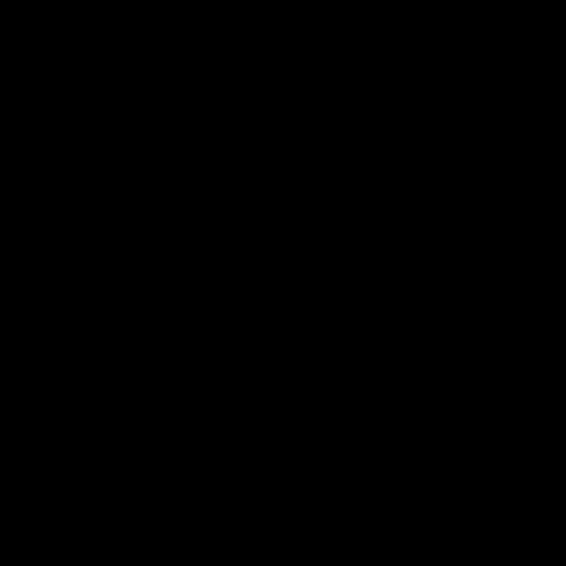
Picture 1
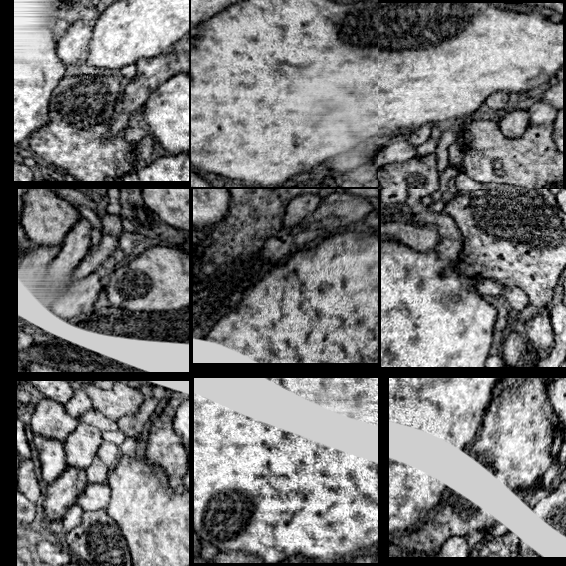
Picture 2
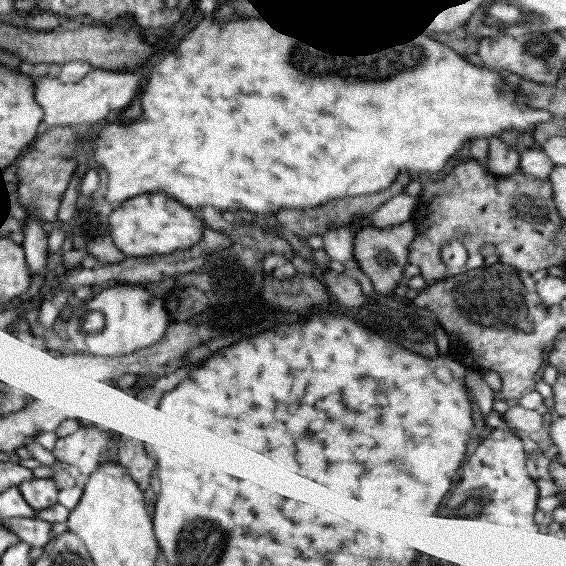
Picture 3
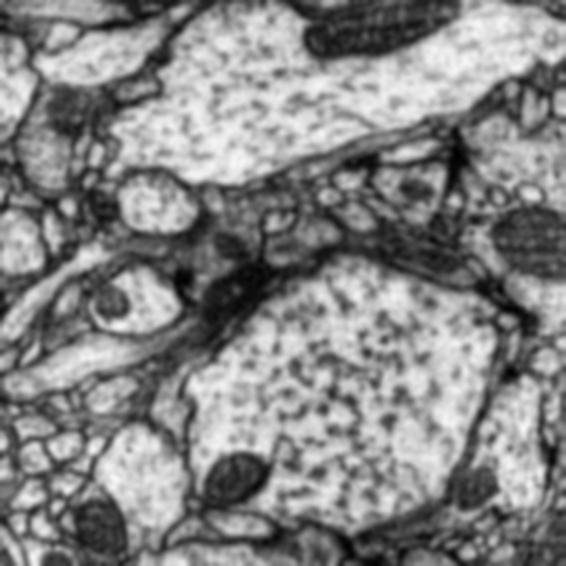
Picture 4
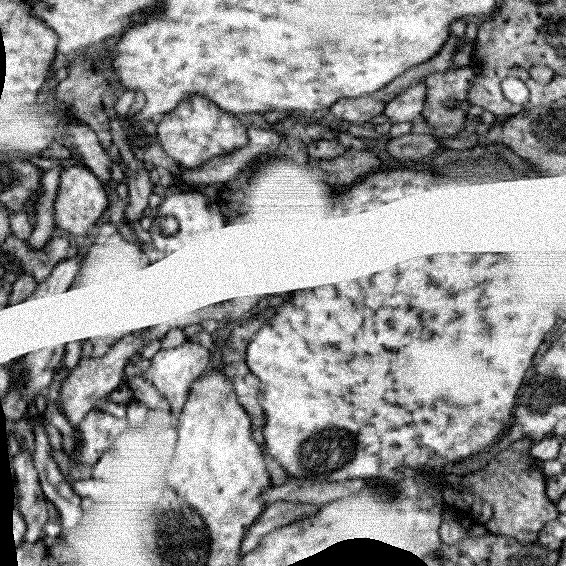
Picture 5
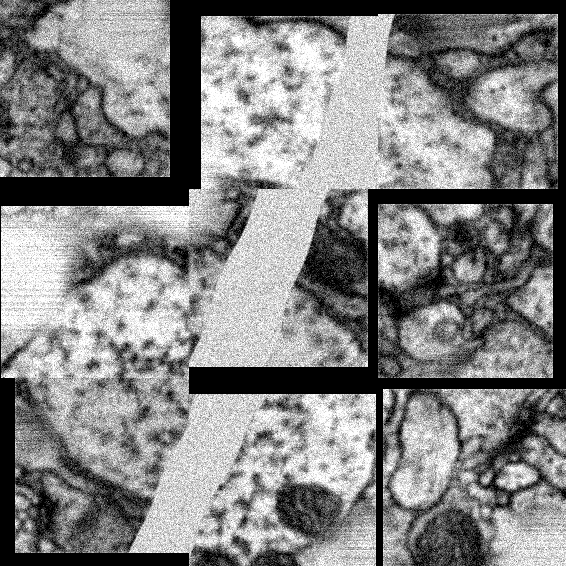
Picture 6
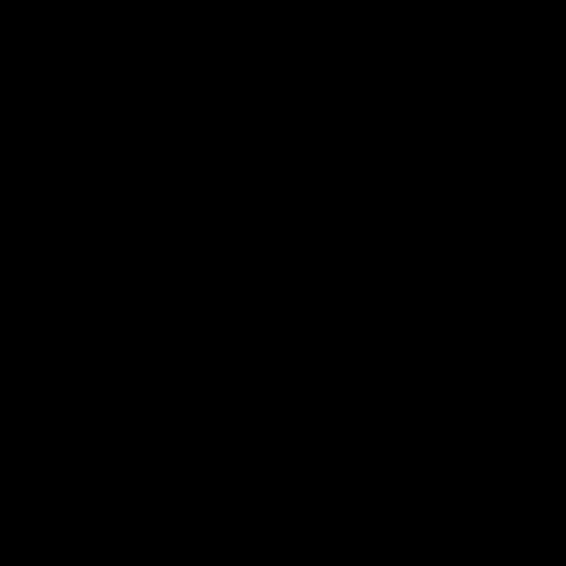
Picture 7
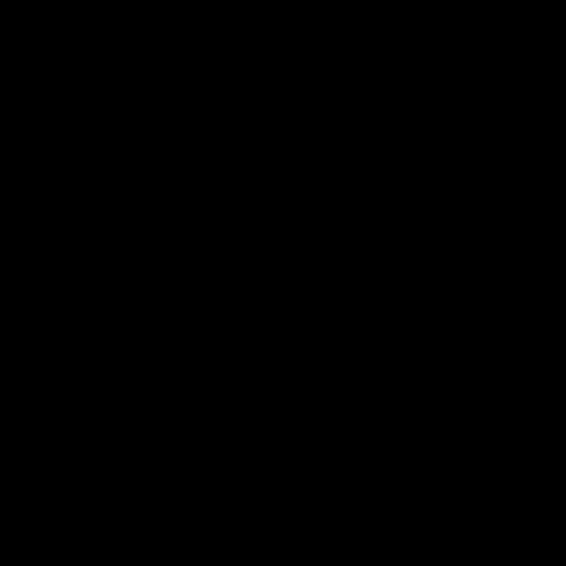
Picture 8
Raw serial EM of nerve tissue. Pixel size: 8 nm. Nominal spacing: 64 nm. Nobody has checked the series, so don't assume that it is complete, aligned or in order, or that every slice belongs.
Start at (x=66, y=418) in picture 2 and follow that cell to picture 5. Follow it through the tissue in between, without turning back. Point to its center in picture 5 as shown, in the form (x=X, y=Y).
(x=98, y=433)

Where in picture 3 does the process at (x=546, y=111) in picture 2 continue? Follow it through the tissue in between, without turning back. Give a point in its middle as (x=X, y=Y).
(x=535, y=162)

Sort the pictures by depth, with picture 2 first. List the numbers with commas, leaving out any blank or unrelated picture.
2, 4, 3, 5, 6

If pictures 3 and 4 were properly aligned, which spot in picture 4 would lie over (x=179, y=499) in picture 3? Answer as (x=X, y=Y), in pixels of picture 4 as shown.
(x=218, y=437)

